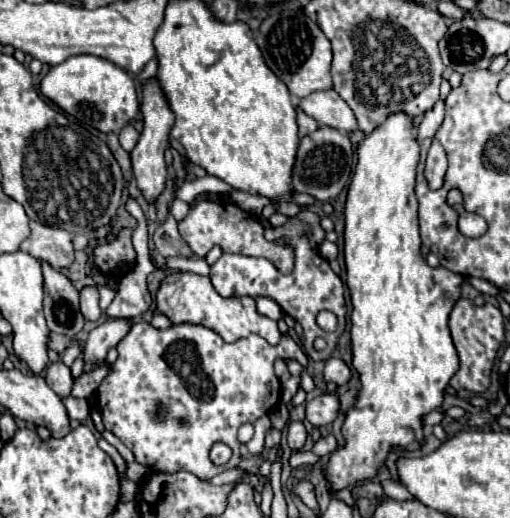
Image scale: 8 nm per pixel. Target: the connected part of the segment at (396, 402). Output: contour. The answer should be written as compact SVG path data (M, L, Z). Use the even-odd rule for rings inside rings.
M392 113L372 133L364 135L358 143L358 163L348 187L344 209L344 259L352 299L352 365L360 373L362 389L356 405L348 411L342 425L346 445L336 449L326 463L324 475L332 483L332 489L344 489L358 481L366 481L376 475L384 465L386 455L394 445L408 451L420 449L422 413L430 413L442 405L444 389L450 377L458 371L458 353L454 349L448 315L454 303L460 299L462 277L446 271L432 269L420 253L418 233L418 199L414 193L416 167L418 167L418 141L414 133L414 119L408 113ZM444 291L452 297L444 299Z

